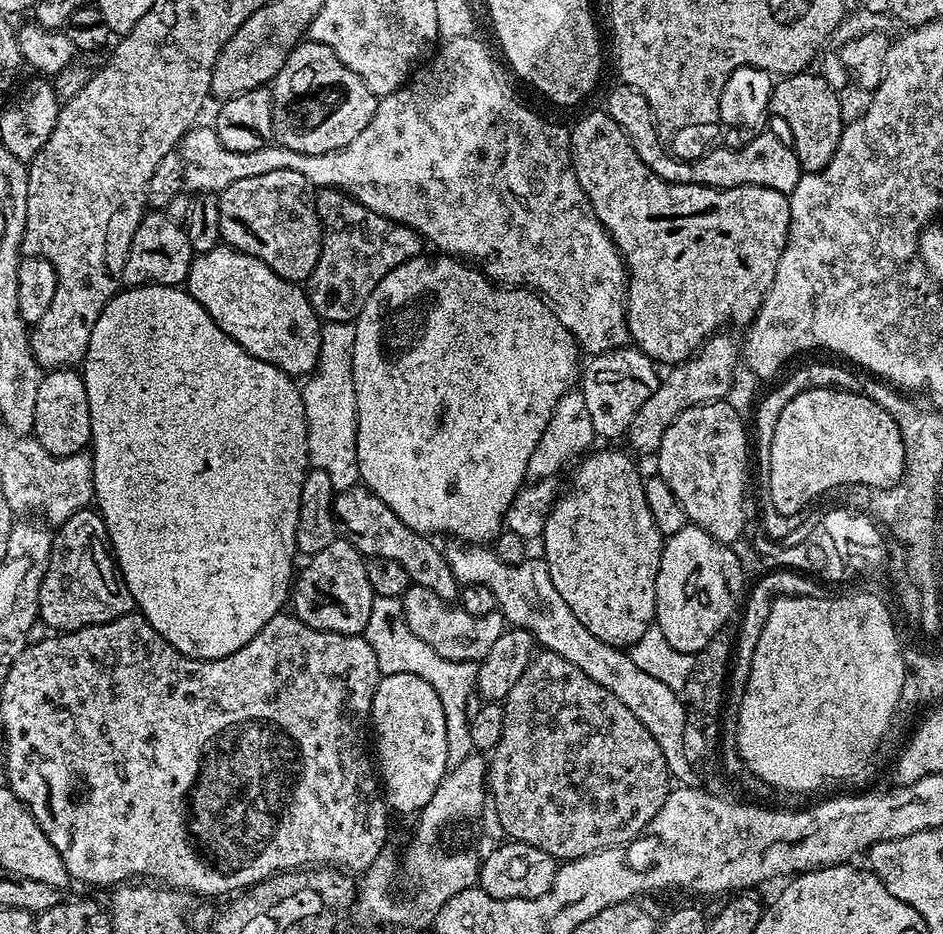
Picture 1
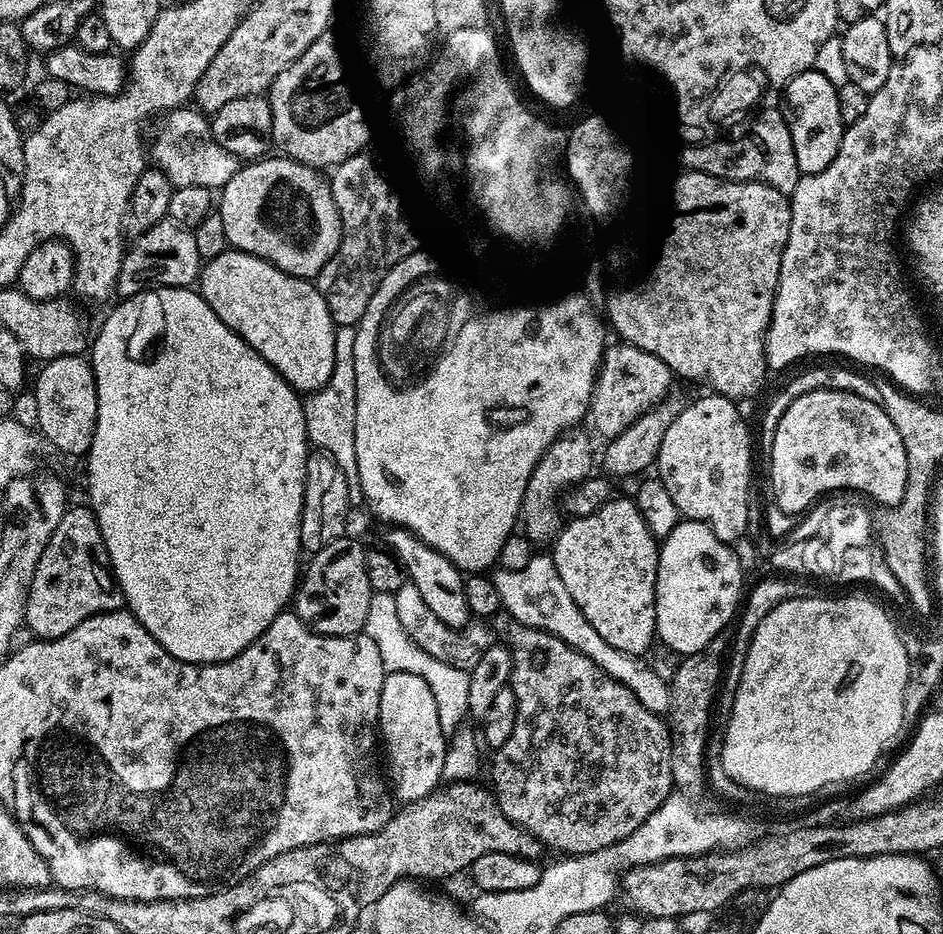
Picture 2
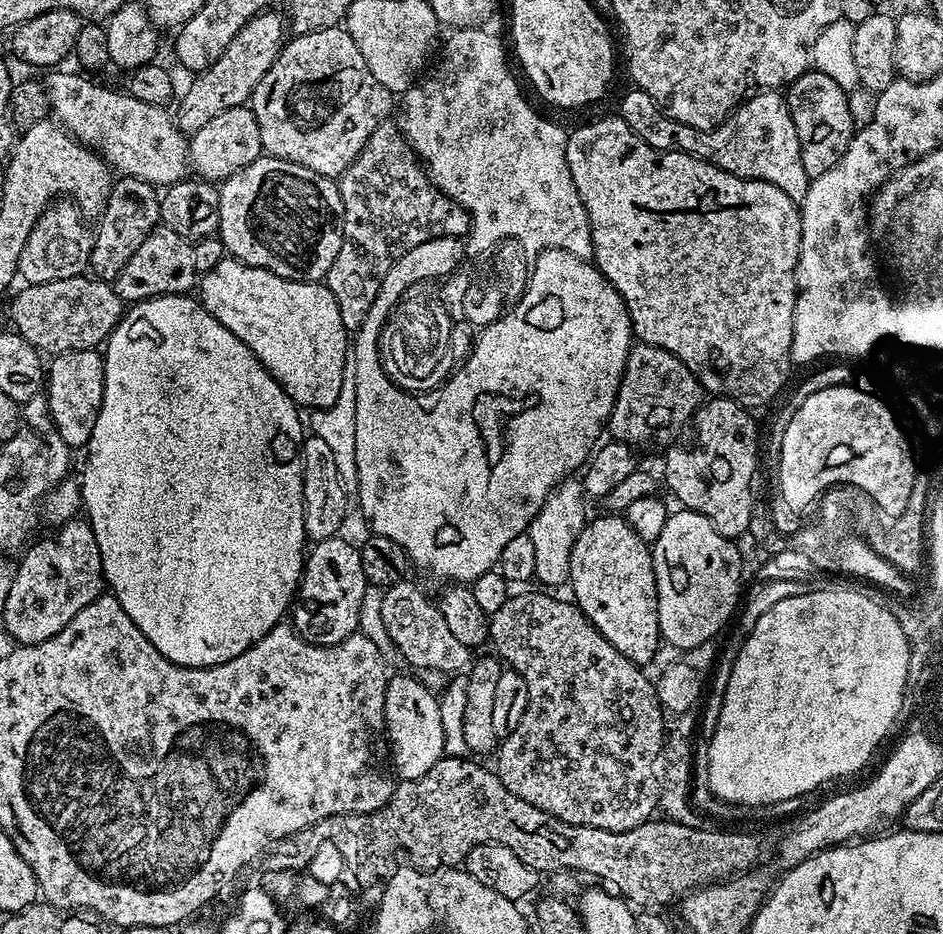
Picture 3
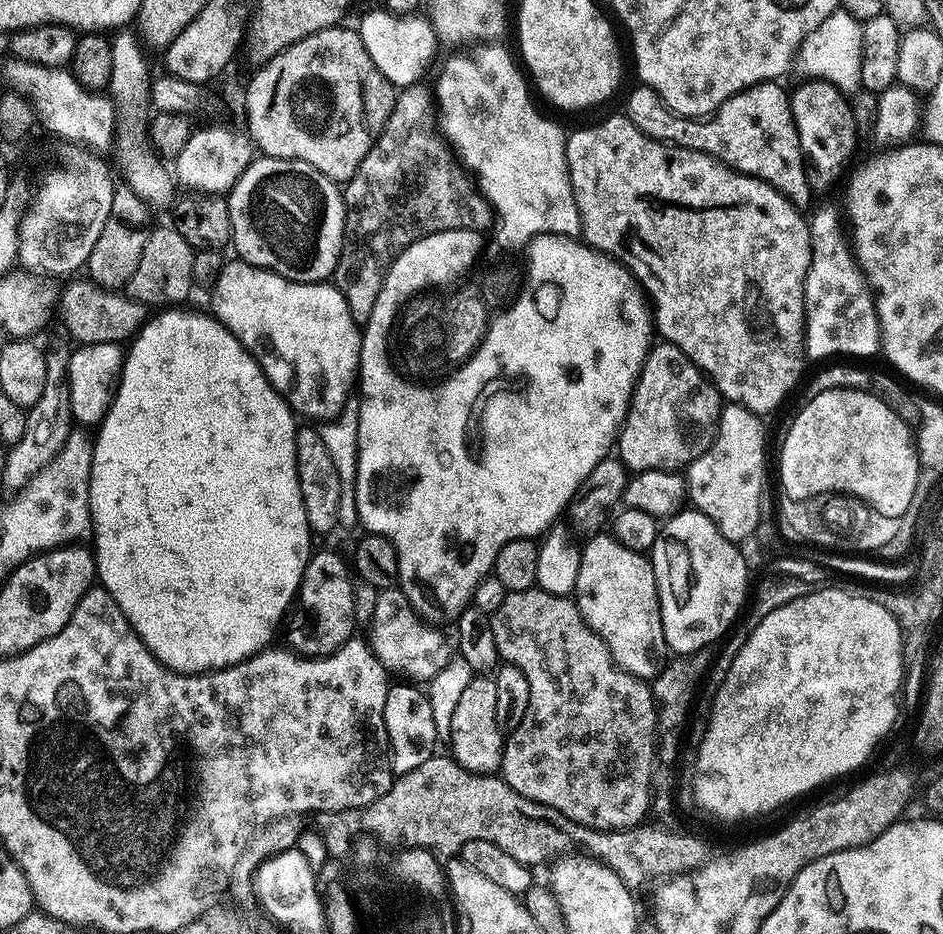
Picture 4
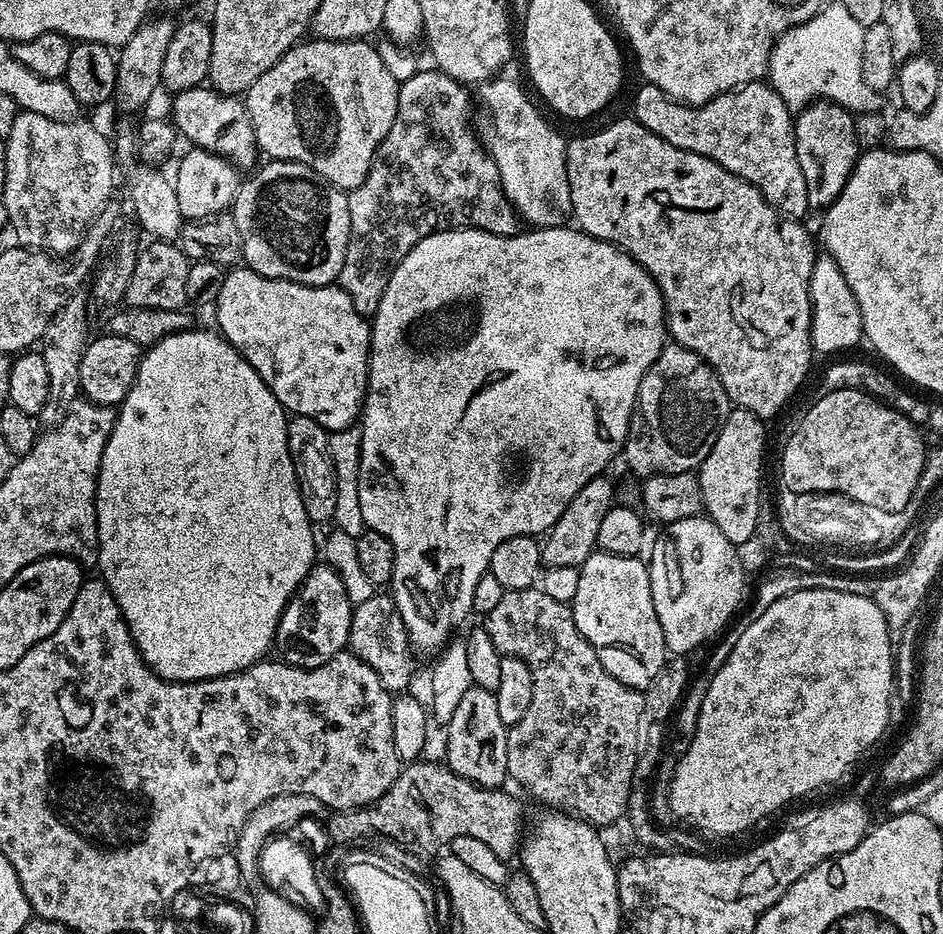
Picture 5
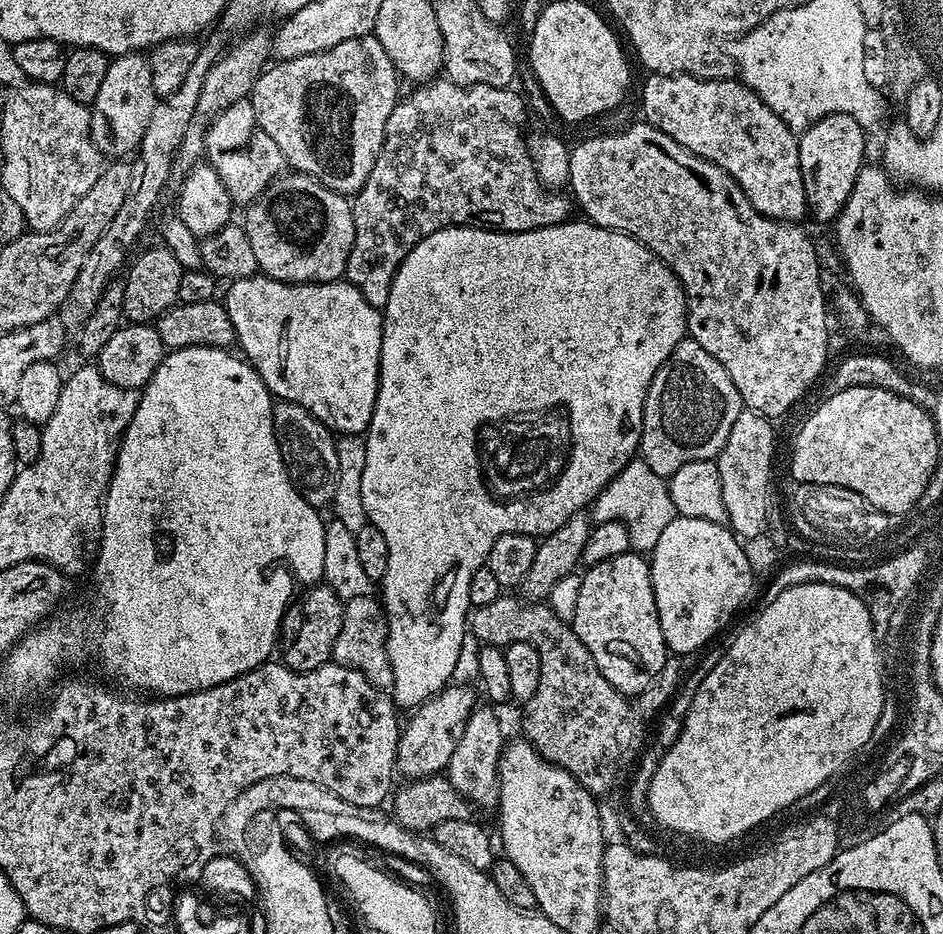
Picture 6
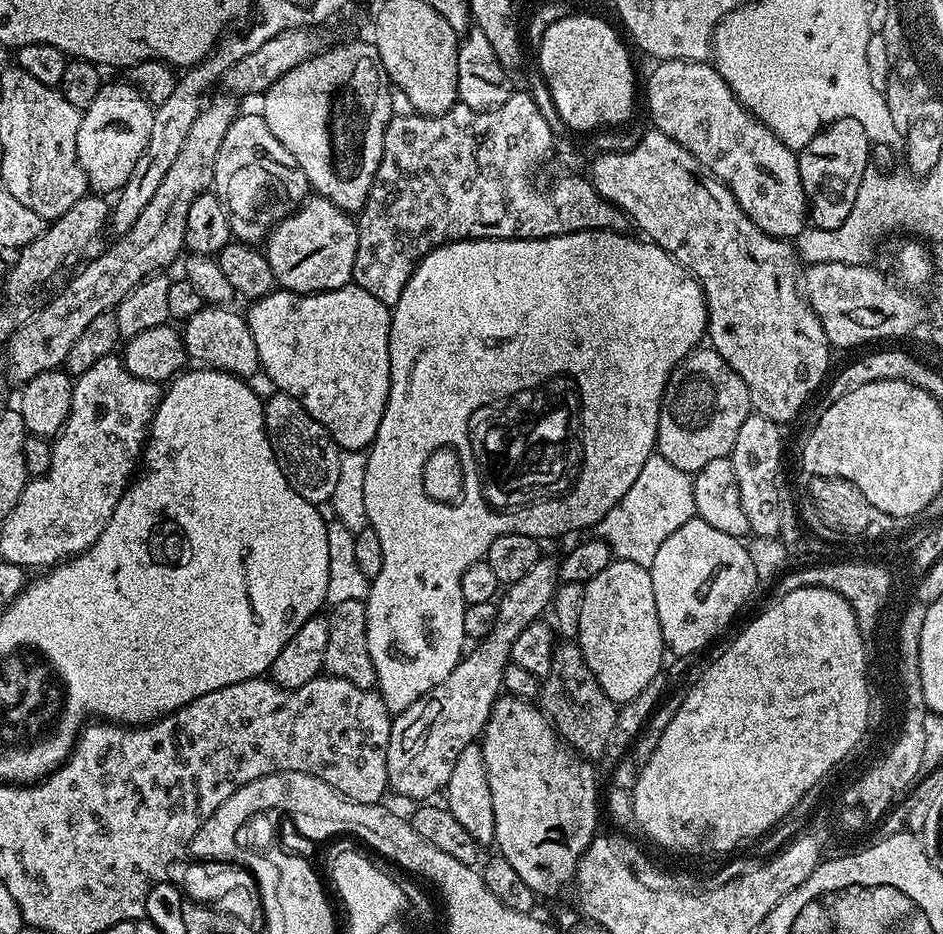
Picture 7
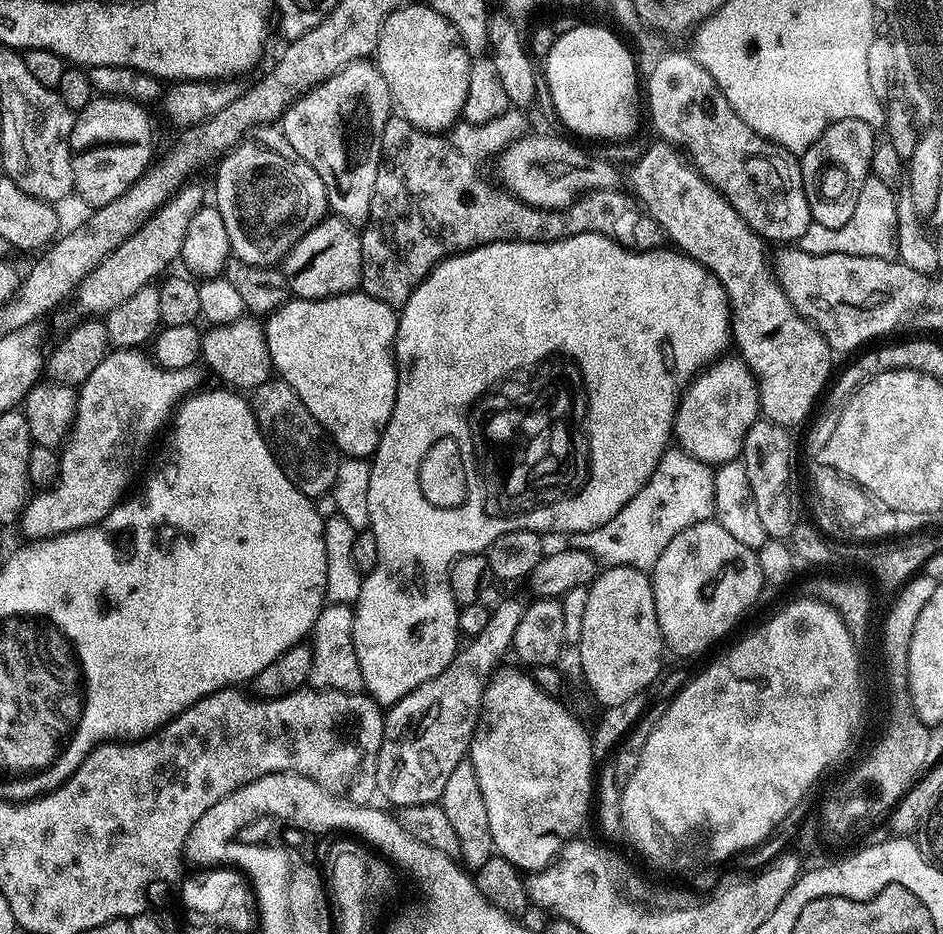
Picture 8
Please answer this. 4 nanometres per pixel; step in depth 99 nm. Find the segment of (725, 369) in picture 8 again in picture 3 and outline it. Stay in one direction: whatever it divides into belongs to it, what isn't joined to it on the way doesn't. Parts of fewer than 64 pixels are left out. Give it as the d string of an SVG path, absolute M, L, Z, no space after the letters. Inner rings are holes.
M637 343L626 357L624 375L618 380L620 389L608 413L606 428L609 433L612 431L611 439L637 449L648 448L651 444L675 445L676 435L687 424L689 427L701 407L700 383L677 356L653 344Z

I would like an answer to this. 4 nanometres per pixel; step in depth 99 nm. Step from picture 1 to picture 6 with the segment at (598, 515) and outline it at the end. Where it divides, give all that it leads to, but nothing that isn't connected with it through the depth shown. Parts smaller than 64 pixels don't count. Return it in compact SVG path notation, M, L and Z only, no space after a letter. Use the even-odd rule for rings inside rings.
M629 550L618 554L618 558L610 558L606 562L598 562L587 569L588 573L580 576L582 590L578 593L578 610L574 610L572 629L582 638L586 650L598 662L598 670L602 670L602 678L610 682L623 696L635 698L662 670L662 666L670 658L670 649L664 642L664 631L658 622L658 606L652 589L652 569L643 555Z

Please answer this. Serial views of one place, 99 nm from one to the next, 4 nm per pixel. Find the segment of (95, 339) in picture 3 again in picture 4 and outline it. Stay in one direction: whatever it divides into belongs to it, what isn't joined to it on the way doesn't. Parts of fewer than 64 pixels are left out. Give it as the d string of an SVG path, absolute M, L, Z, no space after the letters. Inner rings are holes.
M81 278L61 291L58 312L62 314L67 330L80 344L124 344L131 341L147 323L150 310L147 305L131 300L121 293L97 287Z

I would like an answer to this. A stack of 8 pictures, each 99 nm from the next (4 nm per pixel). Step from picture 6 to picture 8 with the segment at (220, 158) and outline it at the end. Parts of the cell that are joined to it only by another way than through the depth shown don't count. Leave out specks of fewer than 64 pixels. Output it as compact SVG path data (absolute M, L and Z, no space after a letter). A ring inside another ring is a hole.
M265 126L255 129L251 135L241 140L231 152L227 152L224 157L222 157L219 163L215 165L214 171L216 171L216 200L214 200L214 207L222 214L222 223L226 226L226 235L230 238L232 256L235 257L235 259L246 262L250 266L271 268L279 265L284 257L288 255L288 251L291 250L317 222L325 219L325 217L329 215L328 195L326 194L326 186L322 186L322 178L318 178L318 174L314 174L314 166L310 166L310 162L306 162L301 158L298 154L298 150L294 150L294 146L290 146L290 142L284 137L284 133L279 127Z

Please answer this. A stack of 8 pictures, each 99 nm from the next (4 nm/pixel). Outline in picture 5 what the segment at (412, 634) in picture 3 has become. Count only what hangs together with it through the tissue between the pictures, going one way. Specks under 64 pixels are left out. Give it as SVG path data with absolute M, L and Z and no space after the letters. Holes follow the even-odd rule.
M377 594L353 607L348 648L353 656L366 662L366 666L370 666L374 674L378 674L382 686L389 694L403 693L407 689L404 687L411 682L412 675L416 672L411 660L414 652L408 643L408 631L391 595Z

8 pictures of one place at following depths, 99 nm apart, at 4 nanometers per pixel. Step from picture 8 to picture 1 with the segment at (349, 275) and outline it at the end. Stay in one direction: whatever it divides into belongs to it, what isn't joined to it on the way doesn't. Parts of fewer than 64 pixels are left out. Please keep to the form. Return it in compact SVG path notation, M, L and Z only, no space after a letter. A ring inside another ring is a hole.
M270 170L258 178L234 182L220 198L220 234L223 243L258 258L284 280L307 281L320 257L322 229L316 213L313 185L294 170Z

